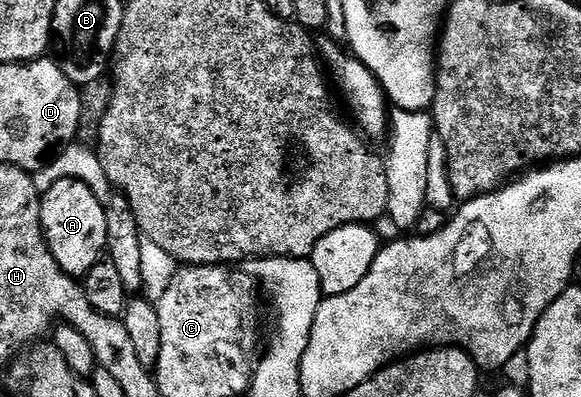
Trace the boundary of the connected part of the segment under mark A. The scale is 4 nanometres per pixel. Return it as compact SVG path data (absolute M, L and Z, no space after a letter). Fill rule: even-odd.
M63 179L40 196L40 220L54 261L68 275L86 277L104 258L108 249L105 204L94 197L90 185Z

